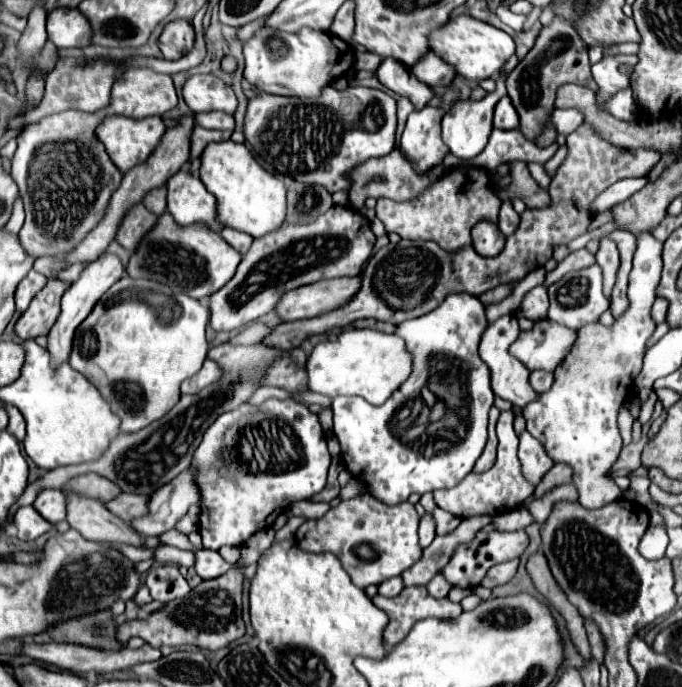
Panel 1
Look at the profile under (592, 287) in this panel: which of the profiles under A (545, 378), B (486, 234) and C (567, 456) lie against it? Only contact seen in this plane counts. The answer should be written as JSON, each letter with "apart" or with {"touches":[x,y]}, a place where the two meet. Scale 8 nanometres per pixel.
{"A":"apart","B":"apart","C":{"touches":[588,323]}}

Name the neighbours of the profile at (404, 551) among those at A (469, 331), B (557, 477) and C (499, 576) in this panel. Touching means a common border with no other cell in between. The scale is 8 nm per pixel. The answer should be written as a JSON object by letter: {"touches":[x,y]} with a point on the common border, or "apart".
{"A":{"touches":[383,502]},"B":"apart","C":"apart"}

